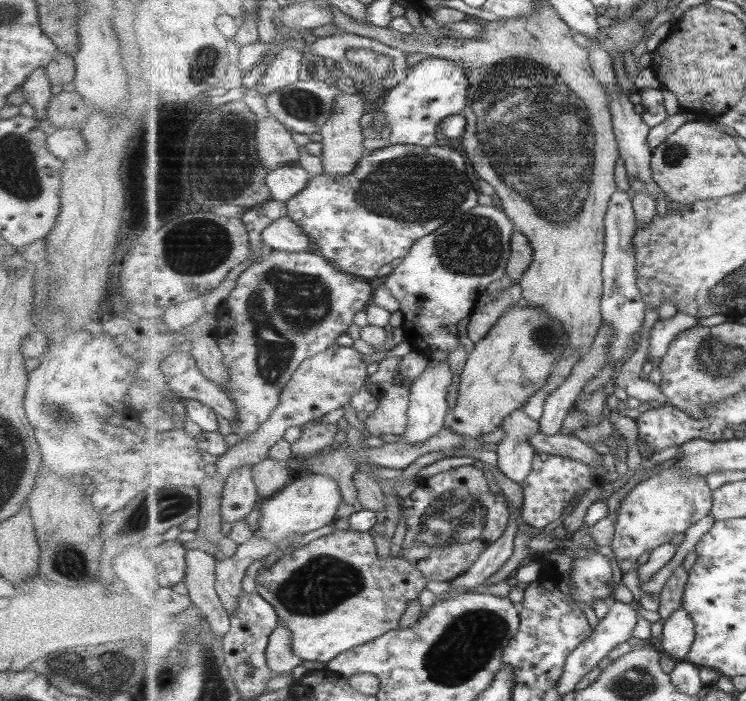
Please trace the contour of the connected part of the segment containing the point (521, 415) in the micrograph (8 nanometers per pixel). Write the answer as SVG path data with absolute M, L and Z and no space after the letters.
M523 409L516 410L502 424L506 437L496 448L498 468L513 482L523 485L532 471L535 455L530 436L542 430L540 421L529 418Z

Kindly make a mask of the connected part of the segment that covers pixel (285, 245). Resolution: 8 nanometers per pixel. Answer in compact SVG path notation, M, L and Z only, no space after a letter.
M288 216L273 221L264 229L261 238L274 250L285 252L313 250L312 240L307 236L307 233Z

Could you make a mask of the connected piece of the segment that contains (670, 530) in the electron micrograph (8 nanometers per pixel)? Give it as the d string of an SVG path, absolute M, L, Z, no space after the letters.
M675 464L644 481L640 481L623 499L617 511L618 516L614 524L615 534L611 542L612 551L617 558L617 567L620 568L622 574L629 572L629 570L638 573L642 569L642 562L646 557L659 549L659 546L671 543L677 534L685 533L685 530L695 522L703 520L705 516L710 516L713 506L714 490L709 488L705 477L688 475Z

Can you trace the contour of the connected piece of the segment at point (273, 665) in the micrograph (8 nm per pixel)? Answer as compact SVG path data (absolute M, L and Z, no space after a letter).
M279 624L270 636L270 644L267 648L267 664L275 676L289 674L297 666L303 664L303 660L294 652L294 634L289 627Z

